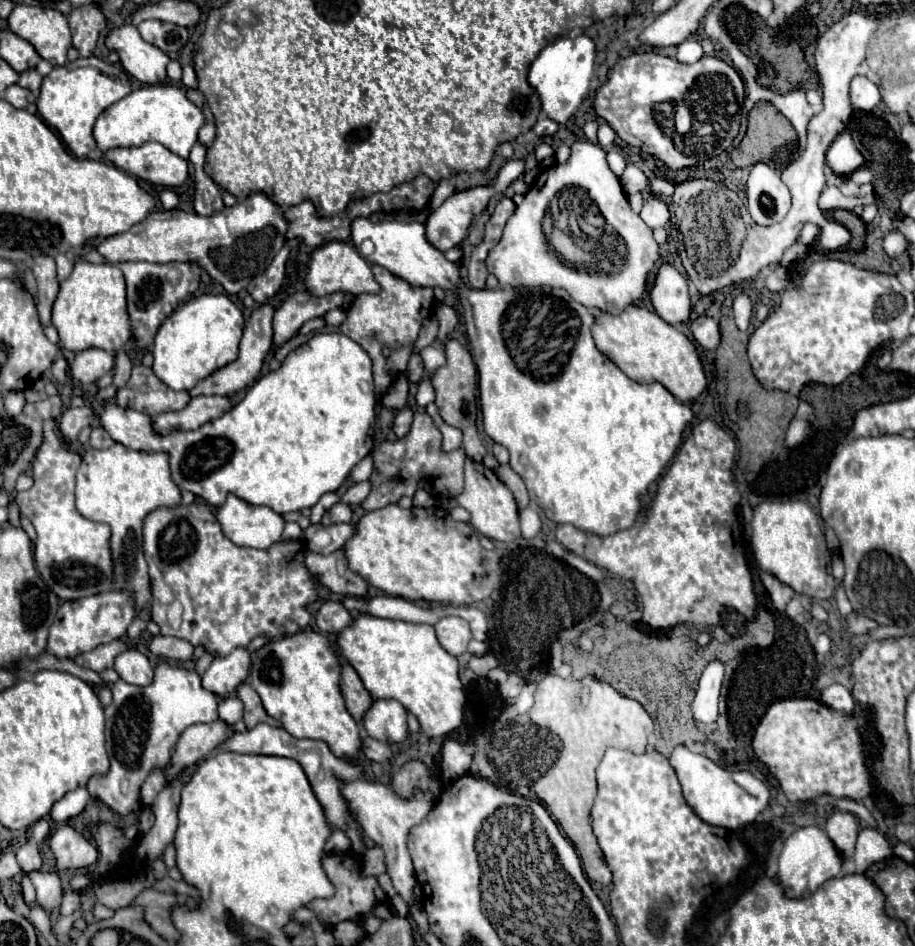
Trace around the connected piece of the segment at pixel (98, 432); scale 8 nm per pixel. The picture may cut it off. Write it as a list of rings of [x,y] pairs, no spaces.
[[[92,428],[92,436],[90,436],[90,446],[92,448],[110,448],[114,444],[114,440],[110,440],[110,436],[104,432],[104,428]]]

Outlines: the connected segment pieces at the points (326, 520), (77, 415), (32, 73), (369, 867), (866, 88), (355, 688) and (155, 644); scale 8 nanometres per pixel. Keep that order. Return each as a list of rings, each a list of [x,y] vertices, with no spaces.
[[[336,502],[324,516],[322,516],[322,524],[330,526],[330,524],[338,524],[338,522],[350,522],[352,520],[352,510],[348,504]]]
[[[82,406],[82,408],[68,408],[60,420],[58,420],[58,428],[60,428],[60,434],[62,438],[68,442],[68,444],[76,444],[78,442],[78,434],[84,426],[90,426],[92,418],[96,418],[94,410],[88,408],[88,406]]]
[[[30,68],[28,72],[22,72],[20,74],[20,82],[18,84],[22,88],[30,88],[34,94],[37,94],[39,93],[42,81],[43,77],[34,68]]]
[[[378,846],[366,850],[366,854],[364,854],[364,872],[370,874],[370,876],[380,876],[380,874],[386,872],[384,852]]]
[[[856,76],[850,82],[850,102],[856,110],[866,110],[870,112],[880,104],[880,90],[878,86],[868,80],[866,76]]]
[[[348,662],[342,664],[340,690],[342,690],[342,696],[344,696],[344,702],[346,702],[348,712],[350,712],[352,718],[360,724],[364,712],[366,712],[366,710],[370,708],[370,704],[372,704],[372,698],[370,698],[368,690],[364,688],[360,676],[356,674],[356,670],[354,670]]]
[[[156,636],[150,642],[150,652],[156,658],[168,658],[168,660],[178,660],[178,662],[188,662],[192,658],[194,646],[188,640],[182,640],[182,638]]]

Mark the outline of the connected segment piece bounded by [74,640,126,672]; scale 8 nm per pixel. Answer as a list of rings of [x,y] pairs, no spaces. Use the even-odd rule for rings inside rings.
[[[114,640],[114,642],[108,642],[108,644],[100,644],[100,646],[96,646],[90,652],[82,652],[80,656],[74,658],[74,662],[78,666],[90,668],[94,672],[102,672],[106,668],[112,668],[114,658],[118,654],[122,654],[124,650],[126,650],[126,644],[122,640]]]

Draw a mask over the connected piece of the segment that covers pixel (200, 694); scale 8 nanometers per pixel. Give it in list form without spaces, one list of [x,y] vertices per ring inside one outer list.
[[[160,660],[154,666],[154,682],[150,686],[138,688],[138,686],[122,684],[122,680],[118,680],[112,686],[112,702],[104,708],[106,710],[106,750],[110,756],[110,770],[104,776],[92,776],[92,780],[88,780],[88,790],[94,798],[100,798],[106,806],[110,806],[114,812],[122,816],[138,810],[140,788],[146,776],[150,774],[152,768],[156,766],[166,768],[170,764],[172,750],[182,730],[186,730],[192,724],[218,718],[218,698],[216,694],[208,692],[200,680],[202,680],[200,674],[196,674],[194,670],[188,670],[180,664],[170,664],[166,660]]]

